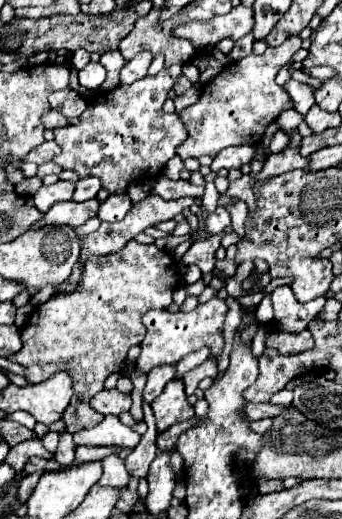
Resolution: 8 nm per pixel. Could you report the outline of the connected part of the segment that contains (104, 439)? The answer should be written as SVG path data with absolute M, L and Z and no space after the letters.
M106 416L98 426L80 430L74 434L74 444L134 448L138 442L140 442L140 434L136 434L132 428L124 426L118 420L118 416Z

